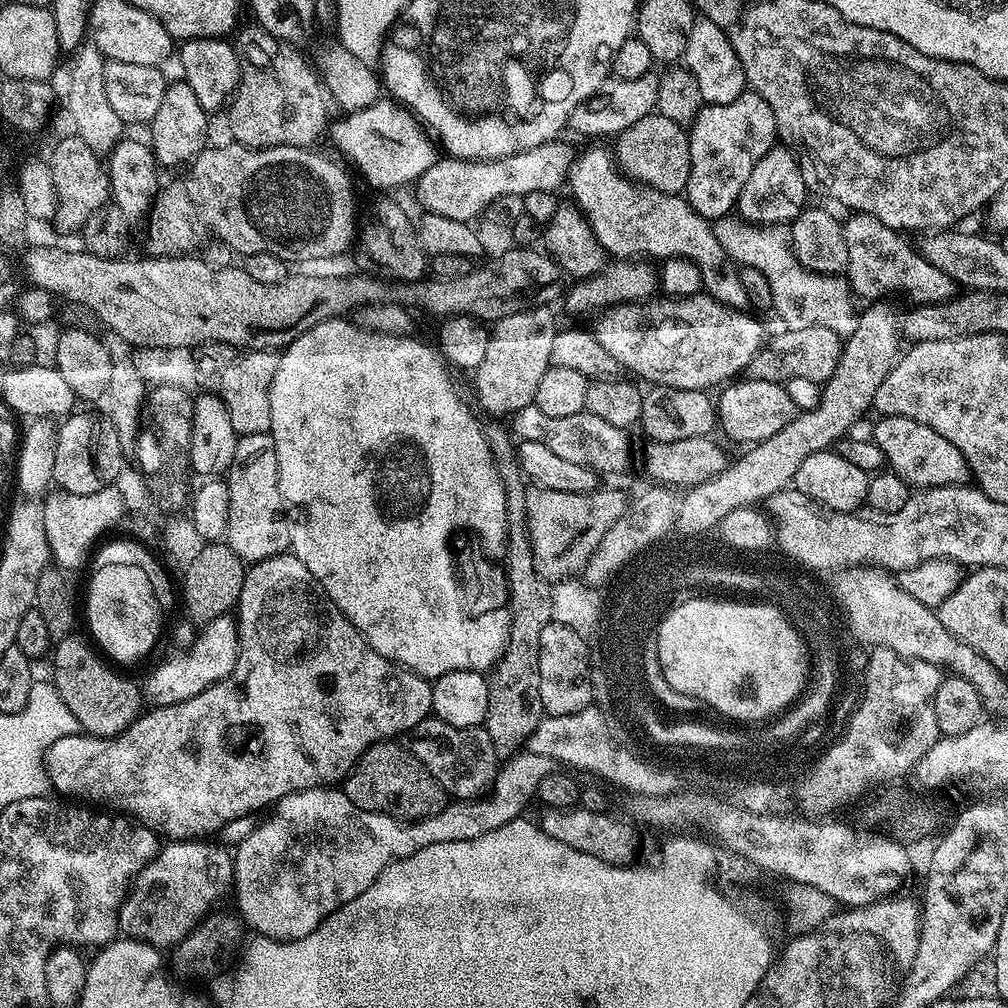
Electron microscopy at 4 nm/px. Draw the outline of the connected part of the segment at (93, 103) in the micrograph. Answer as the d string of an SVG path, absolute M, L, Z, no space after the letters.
M85 42L76 49L71 57L72 69L68 72L68 112L76 123L75 135L90 146L100 158L107 157L112 147L125 135L126 126L114 114L110 102L106 99L106 90L102 83L102 70L104 69L104 55L90 42Z

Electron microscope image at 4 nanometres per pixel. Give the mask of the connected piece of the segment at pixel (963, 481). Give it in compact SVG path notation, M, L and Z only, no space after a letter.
M880 416L872 426L872 441L878 450L882 450L887 467L913 489L945 488L951 484L964 486L969 483L968 463L966 458L962 458L962 450L946 442L942 434L934 434L930 426L914 422L914 418Z

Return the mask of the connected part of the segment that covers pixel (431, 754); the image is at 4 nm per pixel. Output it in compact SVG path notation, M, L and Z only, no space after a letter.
M435 718L423 720L406 733L408 751L434 774L434 778L456 800L478 800L488 795L496 783L498 761L494 743L484 726L459 728Z

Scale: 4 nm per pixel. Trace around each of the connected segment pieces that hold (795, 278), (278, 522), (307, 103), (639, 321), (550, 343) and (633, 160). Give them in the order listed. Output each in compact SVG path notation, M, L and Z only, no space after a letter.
M736 216L721 217L713 223L715 237L724 252L737 265L754 268L762 271L767 282L770 283L770 294L773 313L776 312L779 320L787 331L812 328L828 329L842 340L847 339L854 332L857 325L858 310L854 308L854 296L851 285L845 277L839 275L824 275L812 272L803 267L797 260L792 248L789 227L783 223L773 225L756 225Z
M263 432L239 437L226 479L230 490L230 522L226 543L230 550L249 565L285 555L292 542L293 529L288 528L284 521L286 505L280 497L278 454L272 435Z
M241 27L234 40L240 59L240 85L226 108L231 139L248 148L312 148L330 124L330 100L319 75L293 45L283 44L262 27L251 27Z
M707 294L653 298L634 304L618 304L607 309L601 315L604 317L594 327L594 334L602 350L606 350L606 354L610 354L610 358L619 367L621 364L626 371L633 372L628 373L633 377L641 376L642 379L649 380L649 385L658 388L702 392L716 387L719 389L735 381L747 369L754 354L764 347L764 328L748 315L745 311L736 312L725 304L719 304L714 297Z
M537 306L528 308L525 312L515 312L506 318L495 321L493 328L496 329L491 329L485 357L482 358L481 364L474 370L474 376L476 376L476 400L492 415L489 417L502 418L498 416L505 416L505 418L511 418L516 413L521 412L526 405L535 401L538 382L542 378L542 374L546 374L546 370L550 366L548 362L550 349L554 346L554 338L558 331L556 316L551 312L552 310L548 306Z
M653 114L638 118L634 126L615 137L614 160L629 180L655 192L680 194L687 189L690 178L690 142L685 125L670 122L670 118Z

